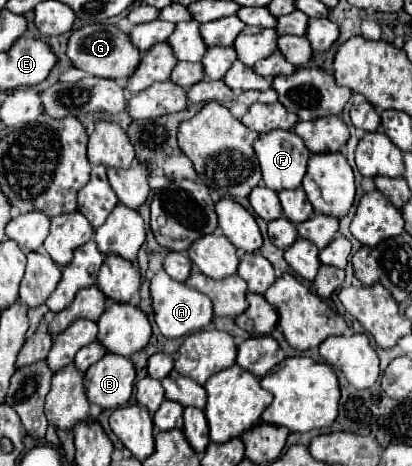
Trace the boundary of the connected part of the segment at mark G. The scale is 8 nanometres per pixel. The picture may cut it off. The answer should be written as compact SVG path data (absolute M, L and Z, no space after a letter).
M94 23L82 29L76 29L68 39L66 55L72 59L74 67L84 69L88 75L116 79L116 85L124 88L132 71L136 71L142 59L142 53L136 51L136 47L132 47L128 33L120 31L116 25L110 25L110 23Z

